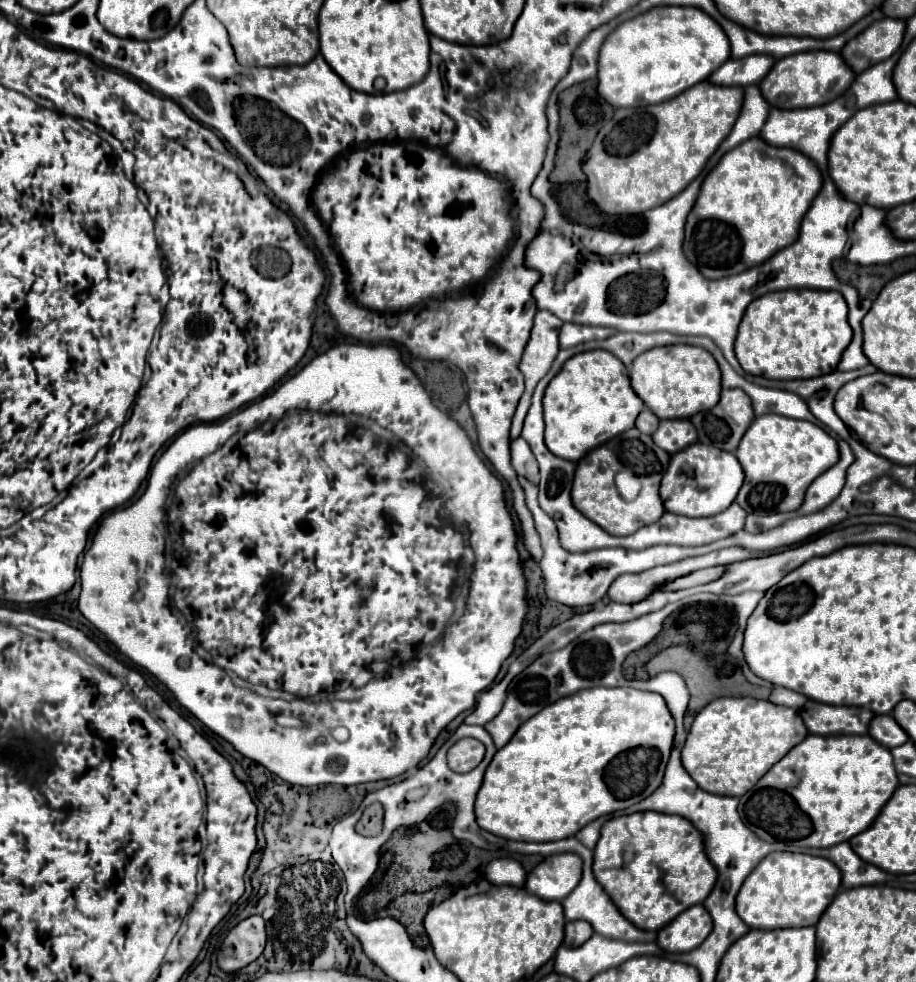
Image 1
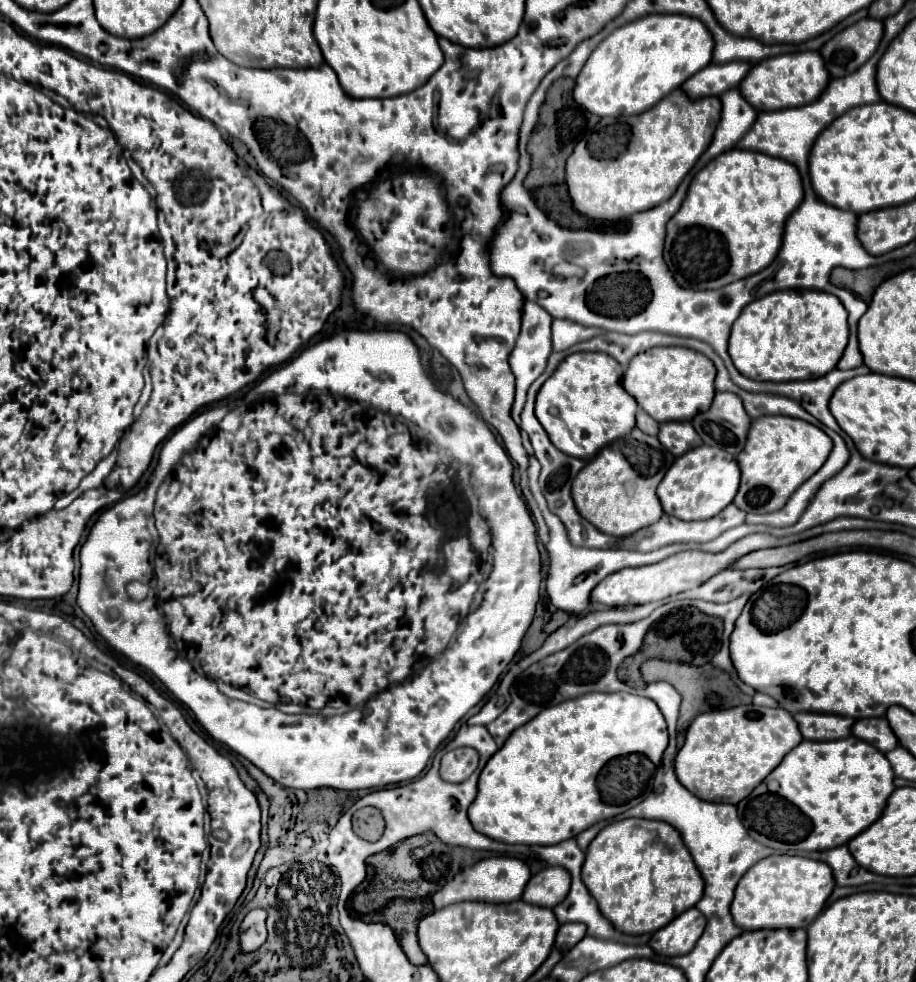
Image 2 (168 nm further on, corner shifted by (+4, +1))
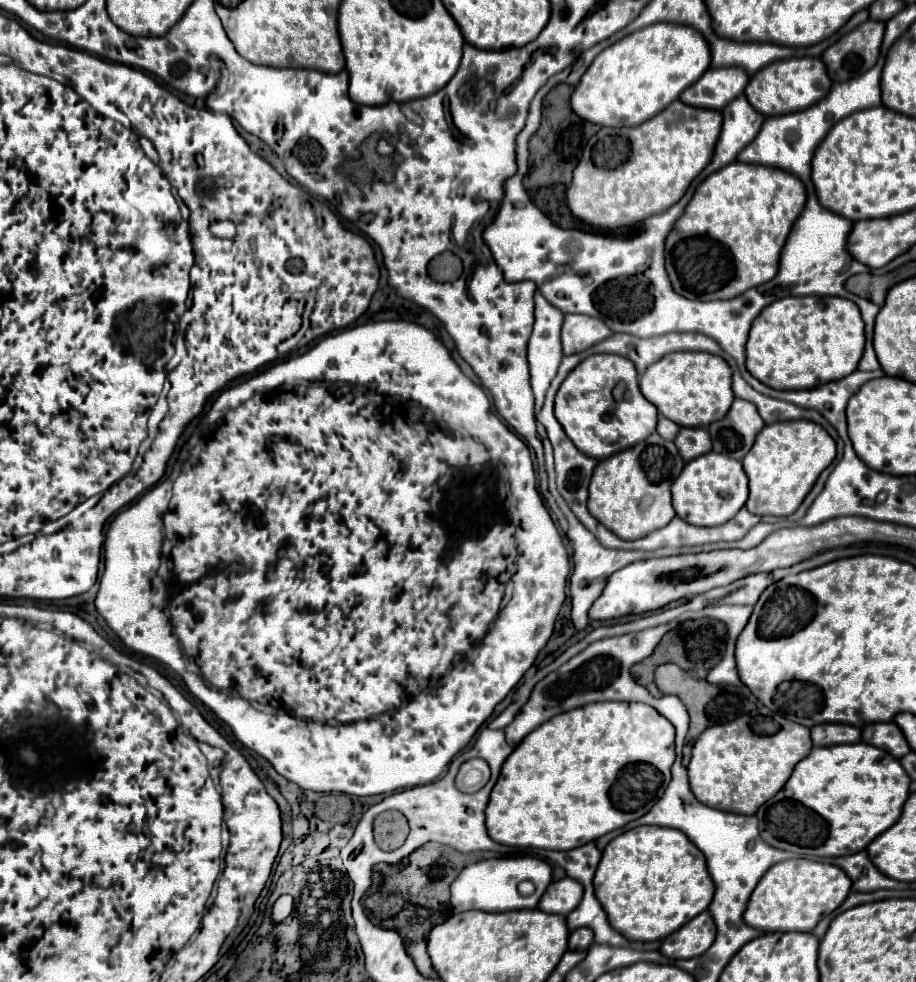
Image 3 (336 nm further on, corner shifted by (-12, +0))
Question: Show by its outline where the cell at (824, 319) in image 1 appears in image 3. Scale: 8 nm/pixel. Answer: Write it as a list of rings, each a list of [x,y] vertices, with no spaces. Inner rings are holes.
[[[788,296],[766,306],[752,322],[746,344],[746,368],[774,390],[804,390],[852,374],[862,352],[864,320],[852,300],[836,296]]]

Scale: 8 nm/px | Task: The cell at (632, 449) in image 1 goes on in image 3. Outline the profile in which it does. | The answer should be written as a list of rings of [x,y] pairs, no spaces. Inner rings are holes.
[[[654,432],[644,442],[598,462],[590,480],[588,510],[600,524],[604,524],[622,540],[638,540],[658,528],[664,528],[676,516],[670,504],[670,486],[682,468],[684,460],[680,458],[674,442],[662,440]],[[646,496],[652,498],[652,504],[642,508],[640,502]]]

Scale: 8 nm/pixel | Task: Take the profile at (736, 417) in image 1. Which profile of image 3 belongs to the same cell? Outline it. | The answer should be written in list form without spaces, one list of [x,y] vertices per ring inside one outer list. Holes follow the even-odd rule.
[[[736,398],[730,412],[722,420],[708,426],[714,444],[712,450],[742,460],[762,428],[764,420],[760,414],[756,414],[756,406],[752,406],[752,402]]]

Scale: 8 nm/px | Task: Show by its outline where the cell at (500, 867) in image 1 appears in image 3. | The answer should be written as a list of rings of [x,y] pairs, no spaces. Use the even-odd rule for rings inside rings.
[[[522,856],[522,858],[492,858],[466,866],[460,876],[452,884],[452,908],[454,912],[464,910],[482,910],[482,912],[506,912],[506,910],[522,910],[536,908],[540,896],[550,884],[550,866],[544,860]],[[522,880],[534,882],[536,890],[532,896],[522,896],[518,892],[518,884]]]

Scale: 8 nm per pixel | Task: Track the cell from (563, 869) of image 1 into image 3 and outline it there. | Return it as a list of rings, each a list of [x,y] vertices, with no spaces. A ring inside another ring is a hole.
[[[572,878],[552,882],[548,886],[548,890],[544,892],[544,896],[540,898],[538,908],[544,912],[550,912],[550,914],[566,916],[580,904],[582,892],[584,892],[584,888],[580,886],[580,882],[576,882]]]

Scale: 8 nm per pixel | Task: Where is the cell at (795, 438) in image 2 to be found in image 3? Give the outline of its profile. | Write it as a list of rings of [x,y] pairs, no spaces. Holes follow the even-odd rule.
[[[788,420],[764,426],[756,436],[752,450],[742,458],[750,482],[748,512],[758,516],[790,516],[798,510],[806,494],[812,490],[820,472],[836,458],[836,442],[830,434],[808,420]]]

